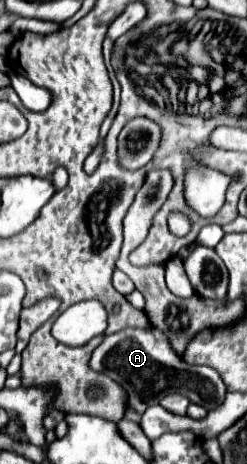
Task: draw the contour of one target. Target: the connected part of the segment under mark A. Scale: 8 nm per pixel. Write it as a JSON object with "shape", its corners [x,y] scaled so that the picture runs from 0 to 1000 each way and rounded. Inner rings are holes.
{"shape":[[[502,707],[470,720],[421,724],[421,737],[381,754],[364,789],[397,802],[421,802],[470,819],[518,849],[518,871],[543,888],[575,892],[599,875],[648,866],[672,849],[729,845],[769,858],[785,871],[818,871],[834,884],[899,871],[915,853],[915,832],[874,797],[842,789],[769,789],[753,784],[688,746],[680,728],[640,711],[567,711]]]}

